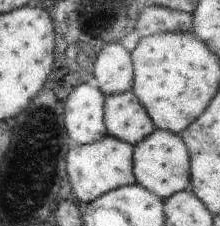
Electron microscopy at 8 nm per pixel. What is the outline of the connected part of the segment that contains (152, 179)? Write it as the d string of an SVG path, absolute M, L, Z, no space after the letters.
M156 128L144 140L134 145L133 175L136 183L162 200L186 191L190 185L190 157L187 146L177 133Z

